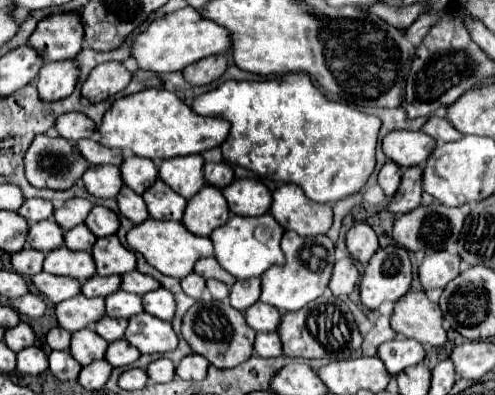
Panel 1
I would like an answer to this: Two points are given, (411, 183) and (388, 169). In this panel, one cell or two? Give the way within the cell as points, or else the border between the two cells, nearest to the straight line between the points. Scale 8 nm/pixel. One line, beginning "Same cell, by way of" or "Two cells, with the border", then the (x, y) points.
Two cells, with the border (389, 199), (395, 196), (395, 193), (397, 192), (399, 185), (401, 184), (403, 169)

